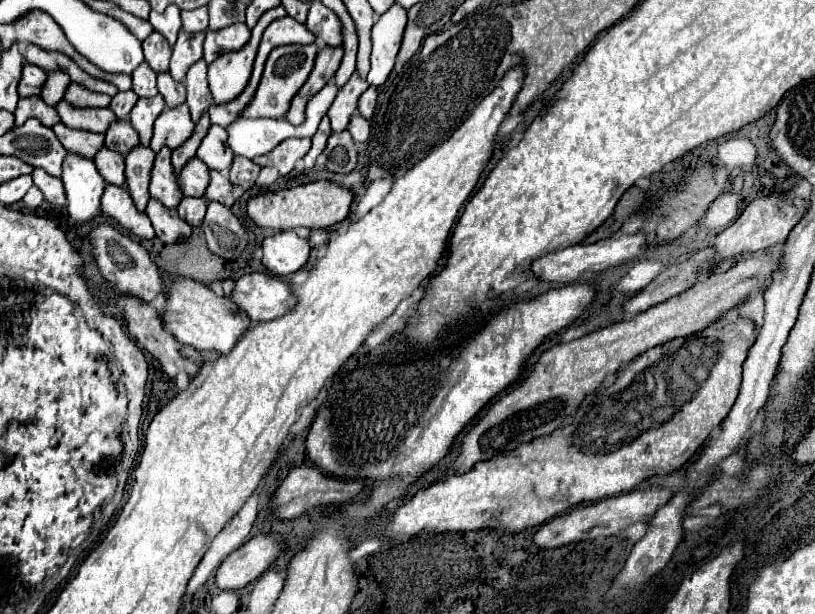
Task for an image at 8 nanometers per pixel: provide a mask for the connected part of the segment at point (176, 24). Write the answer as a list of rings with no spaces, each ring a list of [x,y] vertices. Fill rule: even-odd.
[[[168,6],[164,12],[150,12],[150,24],[160,32],[170,46],[174,46],[180,32],[180,10],[178,6]]]

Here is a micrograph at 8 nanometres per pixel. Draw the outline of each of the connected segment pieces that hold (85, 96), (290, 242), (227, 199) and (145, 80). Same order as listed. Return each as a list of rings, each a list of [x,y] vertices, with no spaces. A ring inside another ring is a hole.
[[[70,84],[64,100],[74,108],[108,108],[112,98],[96,92],[84,92],[78,84]]]
[[[292,230],[268,236],[262,242],[262,250],[262,264],[276,276],[286,276],[300,270],[310,256],[308,240],[300,238]]]
[[[210,172],[210,186],[208,186],[206,198],[210,202],[220,202],[220,204],[224,204],[228,208],[234,204],[232,182],[228,180],[226,174],[222,174],[222,172]]]
[[[146,62],[140,68],[136,68],[136,72],[132,74],[132,80],[134,80],[132,90],[140,98],[154,98],[158,94],[158,88],[156,88],[156,72],[152,72]]]

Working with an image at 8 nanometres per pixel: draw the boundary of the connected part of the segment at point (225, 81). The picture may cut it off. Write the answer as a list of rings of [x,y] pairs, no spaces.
[[[284,6],[272,8],[268,14],[264,14],[258,24],[252,30],[252,38],[240,52],[230,52],[228,56],[220,56],[220,60],[214,60],[208,66],[208,86],[214,96],[216,104],[228,104],[234,98],[242,94],[246,88],[250,74],[252,74],[252,64],[256,58],[258,42],[262,38],[262,32],[278,18],[284,18]]]

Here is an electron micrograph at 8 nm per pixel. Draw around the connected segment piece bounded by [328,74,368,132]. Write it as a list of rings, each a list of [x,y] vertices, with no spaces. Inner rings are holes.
[[[352,74],[352,80],[348,80],[348,84],[338,90],[338,94],[328,110],[328,118],[332,122],[334,132],[344,132],[348,128],[350,118],[358,108],[358,98],[362,96],[362,92],[366,88],[368,88],[368,84],[364,80],[360,80],[360,76]]]

